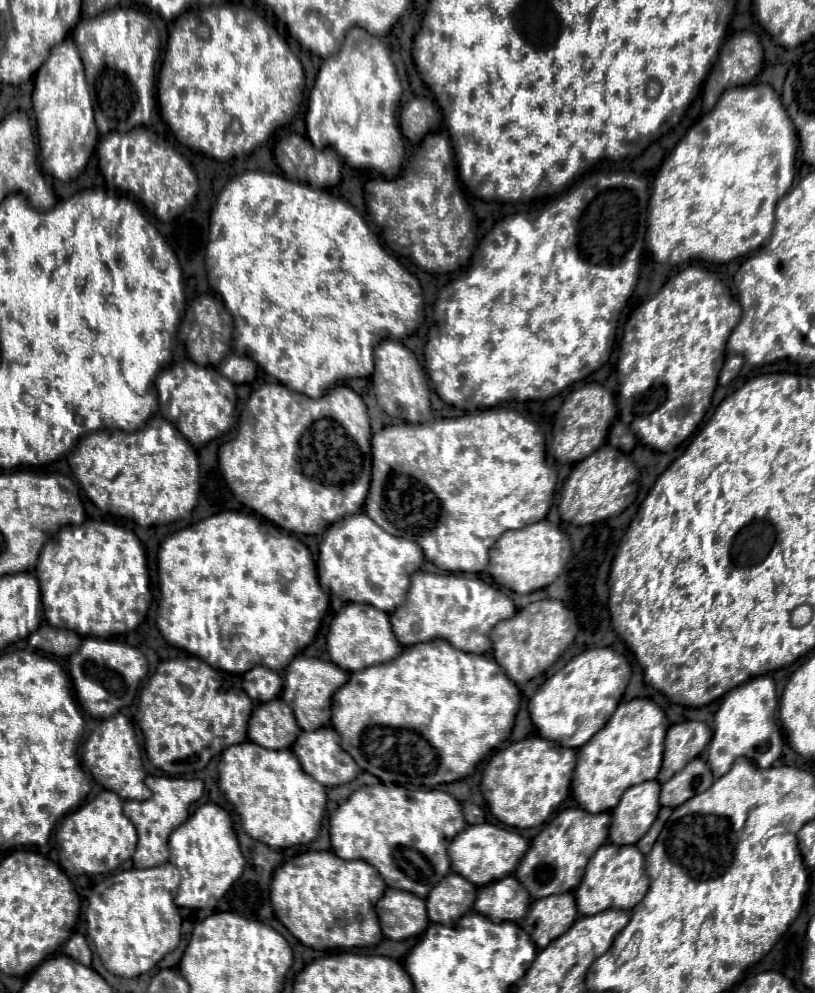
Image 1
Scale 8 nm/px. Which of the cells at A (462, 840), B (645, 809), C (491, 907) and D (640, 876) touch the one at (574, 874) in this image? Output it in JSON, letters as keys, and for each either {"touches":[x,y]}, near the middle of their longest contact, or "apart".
{"A":{"touches":[522,858]},"B":{"touches":[610,826]},"C":{"touches":[523,886]},"D":{"touches":[587,864]}}

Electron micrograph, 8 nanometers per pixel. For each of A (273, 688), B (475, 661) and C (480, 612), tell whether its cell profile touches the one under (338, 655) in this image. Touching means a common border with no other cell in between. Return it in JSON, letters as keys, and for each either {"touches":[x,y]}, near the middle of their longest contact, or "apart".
{"A":"apart","B":{"touches":[378,664]},"C":{"touches":[393,632]}}

